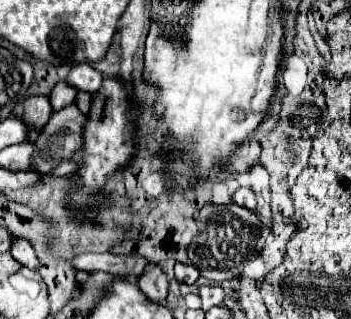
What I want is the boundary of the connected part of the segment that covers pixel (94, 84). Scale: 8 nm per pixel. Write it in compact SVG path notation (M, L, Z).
M81 62L77 66L73 66L73 70L67 74L65 82L69 86L73 86L75 90L81 90L81 92L97 92L101 88L101 82L103 82L103 74L97 72L95 68L91 68L87 62Z

